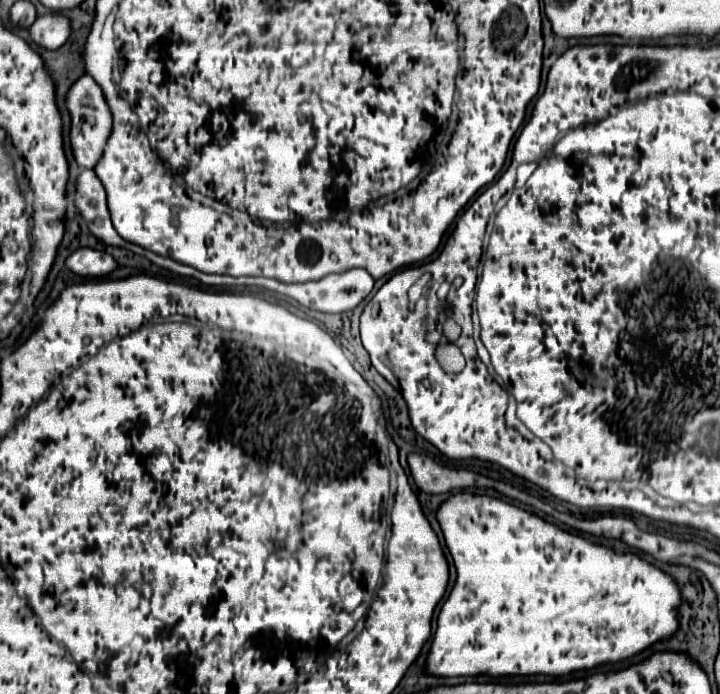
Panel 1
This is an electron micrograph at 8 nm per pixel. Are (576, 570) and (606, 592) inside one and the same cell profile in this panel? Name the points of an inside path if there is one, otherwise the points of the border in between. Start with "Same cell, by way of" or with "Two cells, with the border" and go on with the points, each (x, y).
Same cell, by way of (597, 584)

